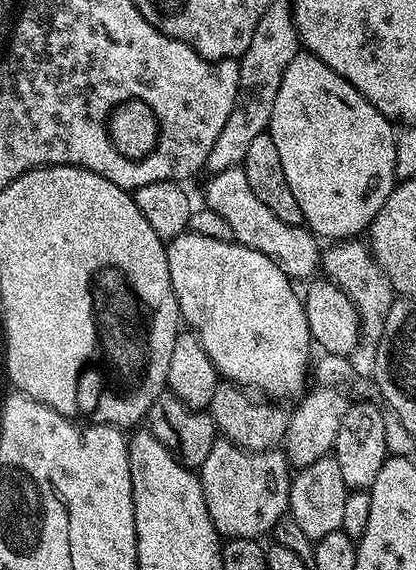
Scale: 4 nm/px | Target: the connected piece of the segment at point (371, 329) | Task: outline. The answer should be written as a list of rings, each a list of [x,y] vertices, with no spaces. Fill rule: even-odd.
[[[341,240],[336,244],[324,247],[321,255],[320,273],[333,282],[357,306],[361,317],[361,336],[367,343],[376,344],[383,336],[383,324],[387,320],[387,312],[393,307],[395,291],[389,283],[389,277],[379,268],[373,258],[373,251],[361,240]]]

